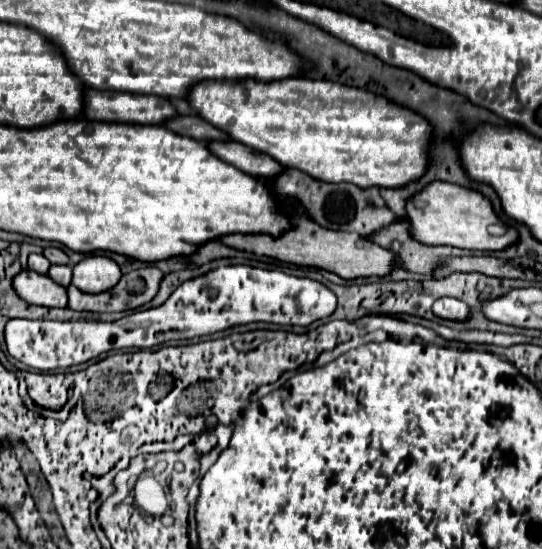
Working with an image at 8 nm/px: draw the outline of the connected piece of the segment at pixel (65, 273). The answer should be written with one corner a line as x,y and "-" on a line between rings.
51,266
47,274
51,276
51,280
55,280
65,288
71,284
71,266

